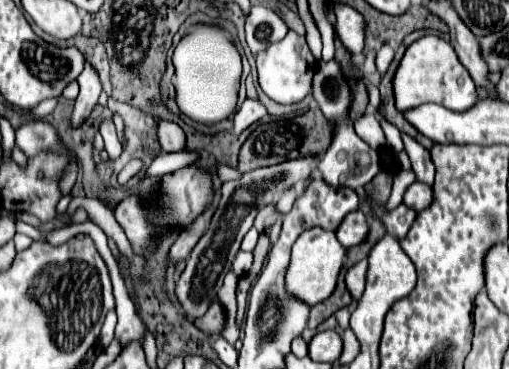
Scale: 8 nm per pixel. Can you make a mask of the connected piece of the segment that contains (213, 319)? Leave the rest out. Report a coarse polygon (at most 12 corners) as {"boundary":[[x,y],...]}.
{"boundary":[[219,301],[195,325],[209,333],[219,335],[223,329],[223,309]]}

